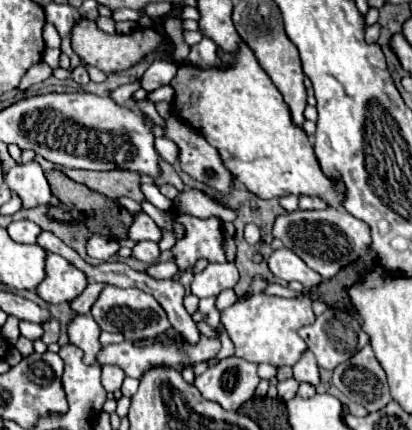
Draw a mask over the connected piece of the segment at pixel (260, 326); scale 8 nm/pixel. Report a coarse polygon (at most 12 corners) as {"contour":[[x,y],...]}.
{"contour":[[254,277],[222,311],[236,357],[294,367],[308,351],[310,295],[266,295]]}

